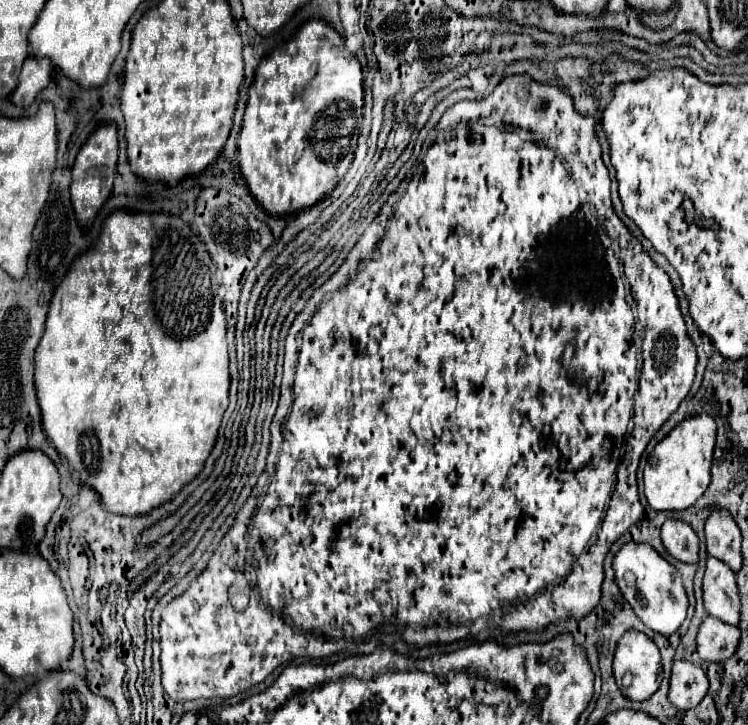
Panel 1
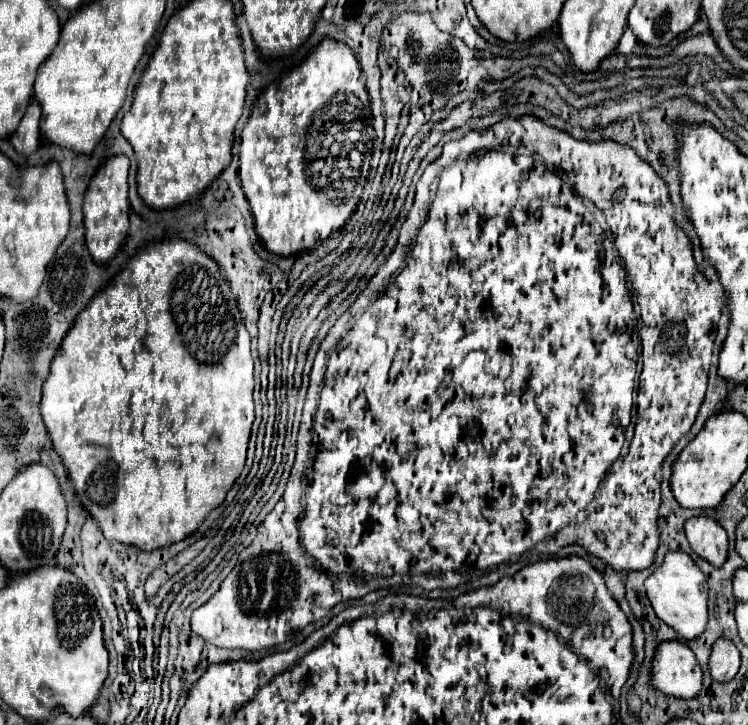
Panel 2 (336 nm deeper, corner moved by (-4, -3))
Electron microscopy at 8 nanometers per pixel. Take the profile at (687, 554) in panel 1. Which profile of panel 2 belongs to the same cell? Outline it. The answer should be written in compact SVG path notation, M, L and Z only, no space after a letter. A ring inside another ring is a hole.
M707 516L691 518L685 524L685 532L693 552L697 552L703 560L713 566L721 566L725 562L729 542L725 530L717 524L717 520Z

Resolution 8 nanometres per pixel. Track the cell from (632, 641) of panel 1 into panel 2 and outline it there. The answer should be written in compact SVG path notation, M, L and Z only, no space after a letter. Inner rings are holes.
M681 640L659 644L651 664L651 686L673 698L693 698L701 690L701 668L691 648Z

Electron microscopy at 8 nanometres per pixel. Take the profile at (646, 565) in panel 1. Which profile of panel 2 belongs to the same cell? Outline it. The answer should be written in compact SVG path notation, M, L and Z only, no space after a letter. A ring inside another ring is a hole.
M667 552L663 564L645 580L645 590L647 590L647 598L649 598L657 618L661 622L665 622L669 628L673 628L679 638L693 640L695 636L699 636L705 630L705 624L707 624L707 580L703 576L703 572L699 570L699 566L691 560L689 554Z

